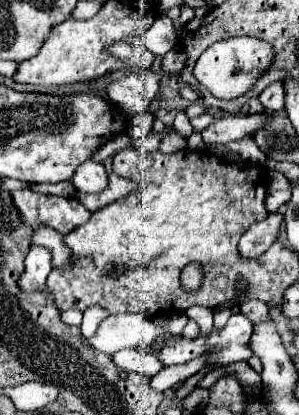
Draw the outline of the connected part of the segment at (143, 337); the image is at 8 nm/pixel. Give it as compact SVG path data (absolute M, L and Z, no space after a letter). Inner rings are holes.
M176 312L168 322L158 321L157 324L143 315L132 313L110 315L100 323L100 329L90 339L90 345L108 355L124 347L136 348L140 345L145 351L152 353L154 350L150 344L157 337L165 334L180 335L187 322L188 317L184 312L181 314Z

